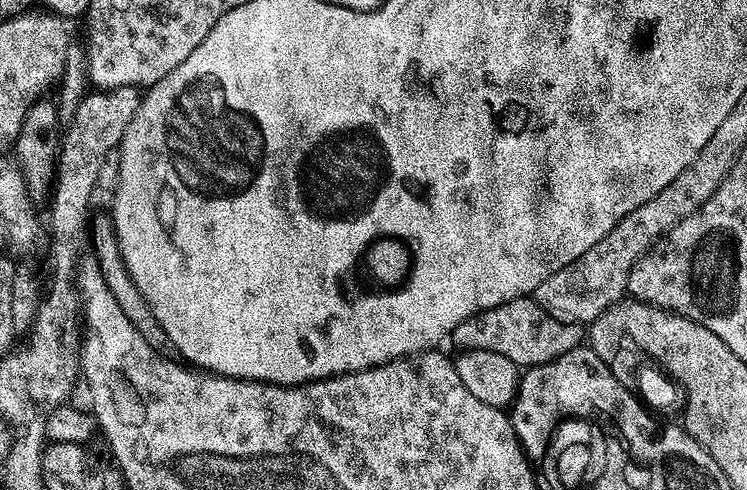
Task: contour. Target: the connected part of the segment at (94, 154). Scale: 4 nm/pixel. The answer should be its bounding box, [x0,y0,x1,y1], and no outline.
[56,88,136,174]

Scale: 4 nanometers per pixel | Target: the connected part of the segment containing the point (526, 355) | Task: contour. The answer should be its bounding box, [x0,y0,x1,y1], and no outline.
[450,298,581,366]

